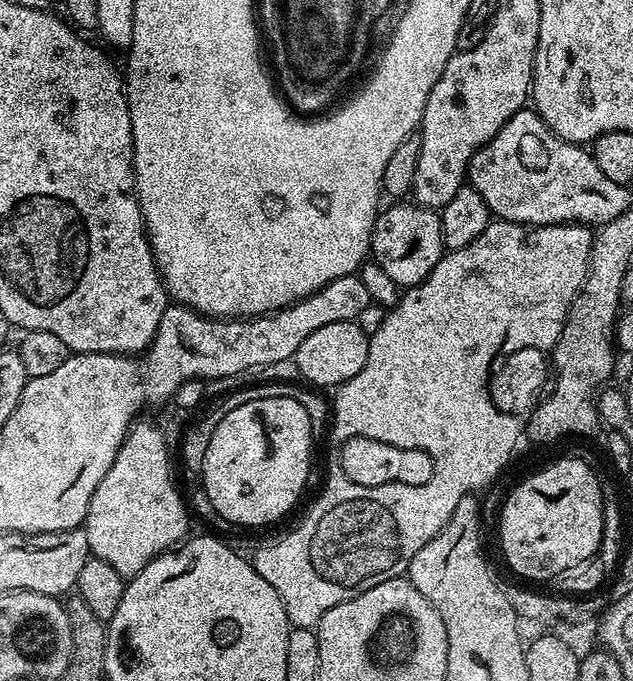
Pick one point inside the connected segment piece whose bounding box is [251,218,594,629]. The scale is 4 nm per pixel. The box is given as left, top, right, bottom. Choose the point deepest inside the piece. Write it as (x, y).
(422, 387)

